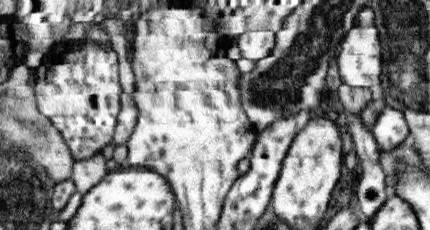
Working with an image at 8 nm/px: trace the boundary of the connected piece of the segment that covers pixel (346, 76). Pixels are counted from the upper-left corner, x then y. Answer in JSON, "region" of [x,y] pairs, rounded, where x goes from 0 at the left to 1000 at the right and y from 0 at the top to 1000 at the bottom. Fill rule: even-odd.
{"region":[[[823,104],[786,191],[788,217],[779,235],[784,317],[791,352],[821,383],[858,383],[872,365],[888,365],[888,278],[879,139],[867,109],[837,117]]]}

